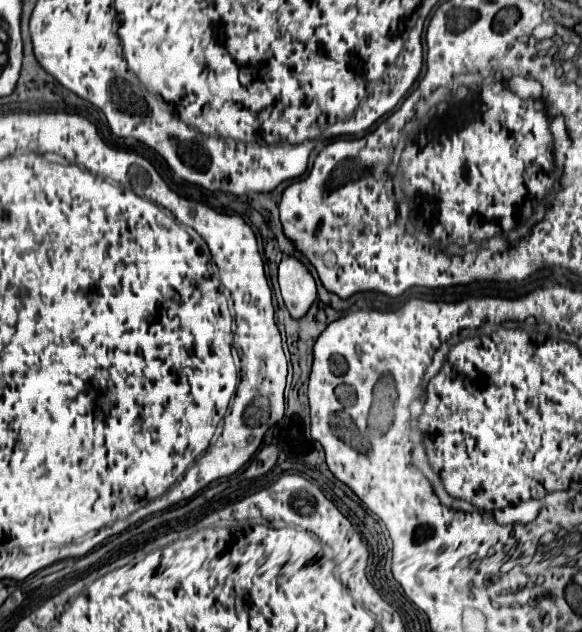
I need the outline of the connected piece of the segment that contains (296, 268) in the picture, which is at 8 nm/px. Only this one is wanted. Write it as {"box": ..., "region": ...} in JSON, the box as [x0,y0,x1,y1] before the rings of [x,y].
{"box":[278,255,316,317],"region":[[[288,255],[280,261],[278,283],[282,299],[292,317],[304,317],[310,305],[316,301],[316,281],[310,275],[308,267],[298,261],[294,255]]]}

